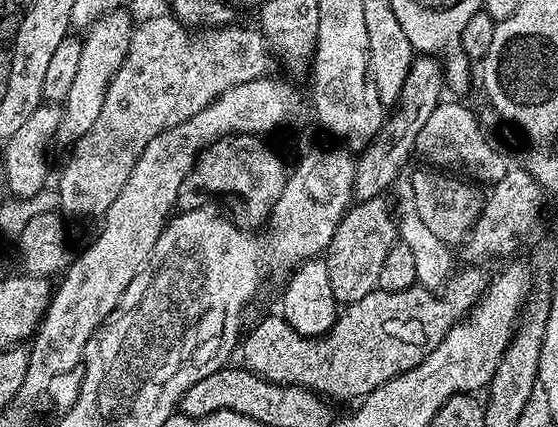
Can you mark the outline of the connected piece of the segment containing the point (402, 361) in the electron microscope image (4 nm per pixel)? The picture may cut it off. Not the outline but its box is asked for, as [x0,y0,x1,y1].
[241,266,488,400]

